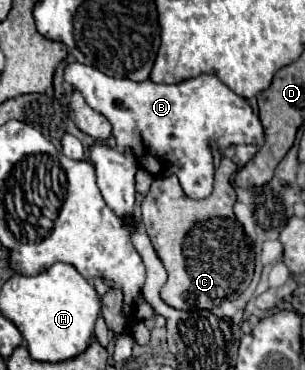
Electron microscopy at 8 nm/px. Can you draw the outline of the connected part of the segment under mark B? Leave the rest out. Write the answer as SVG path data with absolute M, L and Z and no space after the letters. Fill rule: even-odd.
M69 63L65 81L81 91L91 109L109 119L119 151L131 149L139 167L155 177L177 175L185 195L191 199L209 197L213 189L215 169L209 141L217 141L219 149L245 143L261 147L265 141L263 125L251 105L215 75L199 75L175 85L157 85L149 79L137 83L109 77L89 65Z

